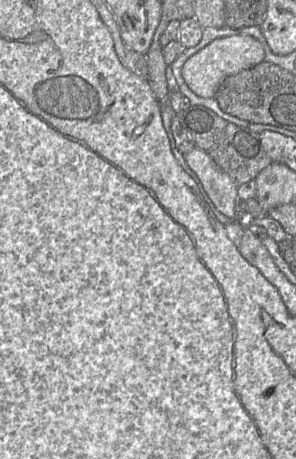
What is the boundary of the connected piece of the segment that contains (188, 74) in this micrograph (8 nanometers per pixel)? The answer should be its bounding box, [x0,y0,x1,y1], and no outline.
[182,35,264,98]

